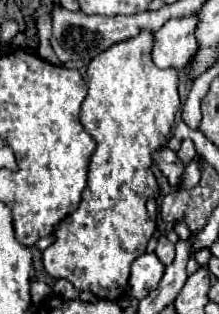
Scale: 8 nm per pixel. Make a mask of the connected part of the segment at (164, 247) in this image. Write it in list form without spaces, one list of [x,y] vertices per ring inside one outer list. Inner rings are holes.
[[[162,235],[162,237],[158,237],[156,257],[158,257],[164,265],[170,265],[170,263],[174,261],[174,243],[170,243],[164,235]]]

